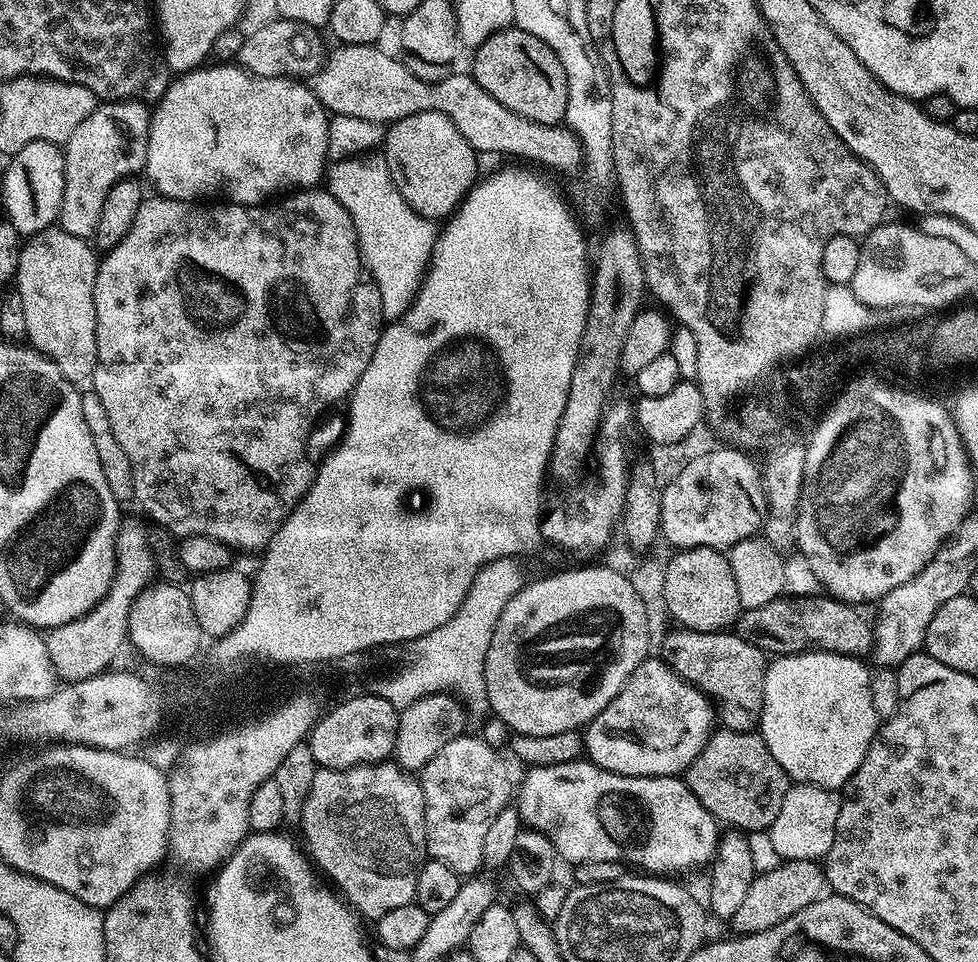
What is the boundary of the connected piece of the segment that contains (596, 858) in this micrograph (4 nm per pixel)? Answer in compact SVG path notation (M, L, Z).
M587 758L579 760L571 760L562 766L542 766L541 768L529 767L527 769L528 777L524 780L524 785L518 788L518 807L520 809L520 818L525 825L537 832L543 832L546 838L550 838L550 842L554 846L557 857L561 861L572 860L573 865L590 862L622 862L629 860L632 864L637 864L637 869L643 870L648 874L676 874L672 872L684 872L687 868L696 868L699 864L707 865L709 861L716 855L716 845L718 843L718 822L706 811L702 806L702 802L698 802L698 798L694 798L694 794L690 791L683 779L674 776L623 776L617 772L608 772L605 768L599 768Z

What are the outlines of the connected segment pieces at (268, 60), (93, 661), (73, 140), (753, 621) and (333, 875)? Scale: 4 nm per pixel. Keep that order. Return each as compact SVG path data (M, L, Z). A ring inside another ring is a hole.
M272 18L269 24L256 28L245 35L238 57L239 67L262 78L309 78L315 77L326 64L324 40L321 29L306 26L306 22L290 22Z
M125 515L120 521L120 529L116 532L116 573L107 594L85 616L47 633L48 653L63 681L85 680L109 671L115 665L112 663L116 655L123 650L124 644L126 648L129 643L128 623L140 597L153 583L152 575L156 572L156 556L152 553L152 540L148 537L149 525L141 520Z
M118 100L115 102L101 103L90 118L86 118L86 122L82 122L82 126L78 126L78 130L74 130L74 134L70 134L68 143L63 145L64 149L64 182L65 188L62 190L62 206L60 207L60 215L58 217L59 227L66 230L66 234L74 234L85 238L92 238L96 235L96 227L98 226L98 218L102 214L102 202L106 202L106 194L110 194L119 180L126 180L135 177L137 174L145 171L144 163L146 162L146 154L148 153L148 126L150 123L149 105L138 100Z
M816 596L812 599L781 598L766 602L766 606L743 611L736 623L736 633L768 654L796 655L805 651L842 653L844 656L864 658L875 647L873 625L860 616L861 609L835 598Z
M395 762L359 764L356 768L343 768L342 770L317 767L316 773L314 774L314 782L310 785L310 794L306 794L306 802L300 811L298 827L300 827L301 834L304 835L305 845L303 844L303 847L306 849L307 855L310 857L313 865L335 885L339 895L365 921L368 919L369 922L375 922L380 920L382 914L387 914L389 910L395 910L397 906L406 906L415 901L420 867L423 866L425 860L429 859L428 839L426 838L426 818L424 817L424 795L422 794L422 786L420 785L419 779L413 773L401 768L399 764Z

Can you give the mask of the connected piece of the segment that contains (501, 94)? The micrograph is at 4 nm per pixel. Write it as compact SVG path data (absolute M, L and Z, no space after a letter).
M513 26L498 34L490 34L490 38L478 45L471 56L470 74L478 86L482 86L486 94L498 98L506 110L514 110L514 114L522 114L522 118L530 118L539 124L559 125L563 121L568 97L566 70L562 62L558 62L558 54L554 54L546 42Z

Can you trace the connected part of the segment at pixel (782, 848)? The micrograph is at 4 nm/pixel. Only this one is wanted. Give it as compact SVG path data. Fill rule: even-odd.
M793 783L789 787L786 798L782 798L782 807L778 809L778 818L774 818L771 828L767 829L770 842L774 842L774 850L778 850L781 861L819 861L827 856L838 826L841 799L839 791L813 784Z

